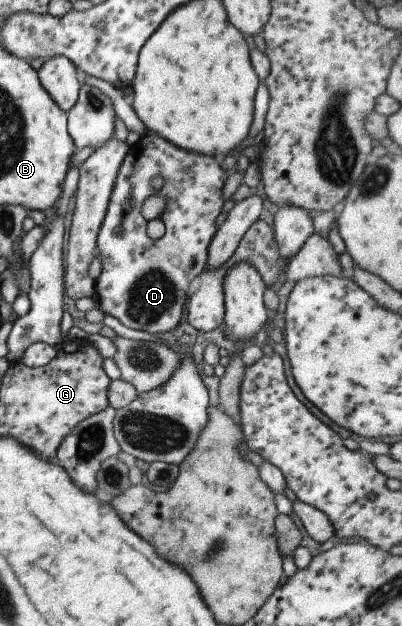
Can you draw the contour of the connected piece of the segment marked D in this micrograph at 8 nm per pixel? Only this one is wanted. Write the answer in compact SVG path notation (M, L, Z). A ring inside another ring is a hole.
M145 131L128 147L96 235L98 259L102 267L99 276L94 280L94 293L103 311L115 317L125 327L147 333L165 333L177 325L181 319L183 303L188 297L185 294L187 286L204 269L208 245L217 229L215 219L222 213L224 200L221 196L221 187L227 175L228 172L219 166L217 157L175 147L155 132ZM153 194L162 195L166 199L165 211L160 217L164 233L155 240L145 234L148 221L140 214L142 203Z

